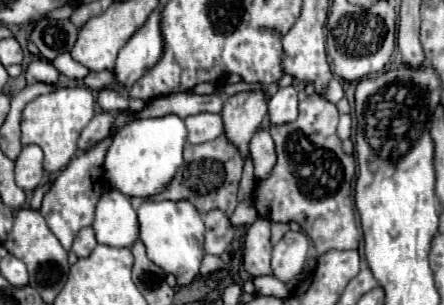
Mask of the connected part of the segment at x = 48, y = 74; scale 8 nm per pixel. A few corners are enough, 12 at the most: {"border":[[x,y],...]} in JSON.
{"border":[[35,58],[27,72],[27,84],[55,84],[59,72],[53,64]]}

